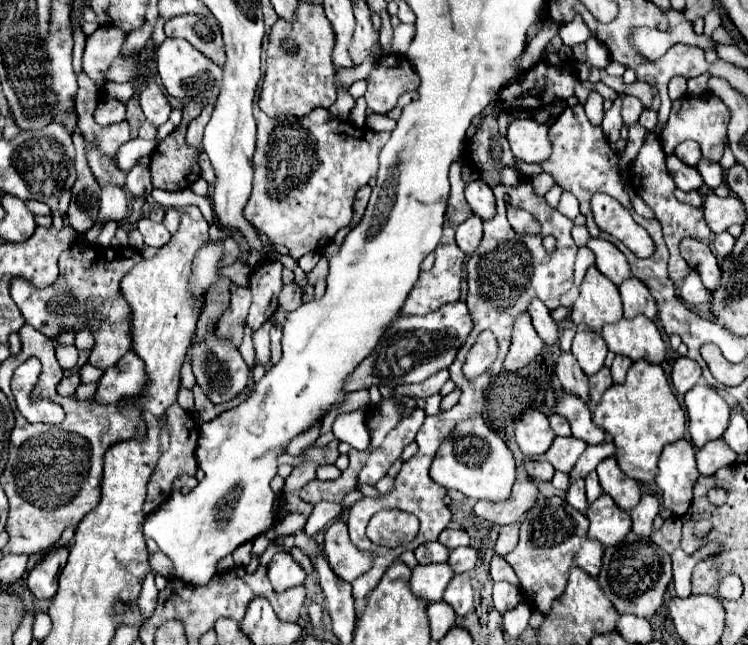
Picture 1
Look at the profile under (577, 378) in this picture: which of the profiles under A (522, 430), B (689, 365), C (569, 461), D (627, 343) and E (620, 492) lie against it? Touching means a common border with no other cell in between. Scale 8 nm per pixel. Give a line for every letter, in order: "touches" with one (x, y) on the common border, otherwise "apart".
A: apart
B: apart
C: apart
D: apart
E: apart

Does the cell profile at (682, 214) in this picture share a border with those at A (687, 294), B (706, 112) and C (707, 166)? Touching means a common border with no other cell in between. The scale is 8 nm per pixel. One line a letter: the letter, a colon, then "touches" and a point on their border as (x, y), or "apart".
A: touches (683, 277)
B: touches (661, 145)
C: apart

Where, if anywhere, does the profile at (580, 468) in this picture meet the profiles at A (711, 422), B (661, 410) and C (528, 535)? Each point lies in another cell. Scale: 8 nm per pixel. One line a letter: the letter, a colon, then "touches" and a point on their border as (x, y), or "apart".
A: apart
B: touches (614, 443)
C: apart

